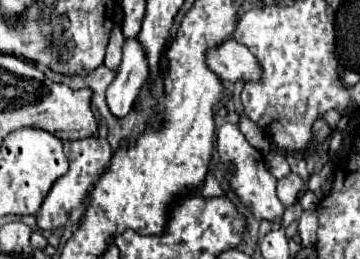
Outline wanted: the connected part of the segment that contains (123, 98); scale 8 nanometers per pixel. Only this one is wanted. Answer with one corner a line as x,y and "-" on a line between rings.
136,39
124,43
124,57
118,67
116,79
106,89
106,103
114,117
124,119
146,81
148,63
144,61
144,51

